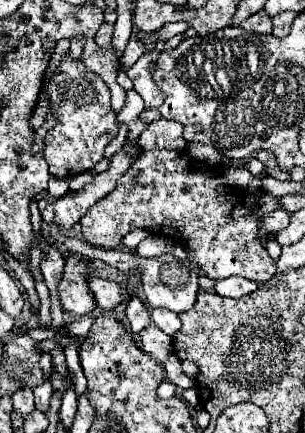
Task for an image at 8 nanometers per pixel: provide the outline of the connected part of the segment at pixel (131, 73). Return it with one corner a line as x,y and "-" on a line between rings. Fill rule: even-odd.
152,49
152,51
144,53
144,55
126,71
126,75
128,75
128,77
132,79
132,83
134,83
134,91
144,99
146,109
150,109
150,107
160,107
162,101
164,101
162,89
158,89
158,85
152,81
152,75
150,75
150,71
148,71
150,61
154,61
154,59
158,59
158,57
160,57
160,51

